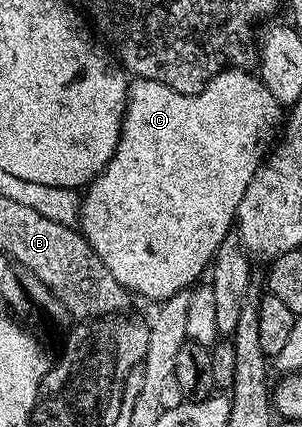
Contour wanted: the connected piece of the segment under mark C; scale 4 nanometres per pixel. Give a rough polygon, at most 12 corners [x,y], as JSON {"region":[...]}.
{"region":[[260,76],[133,77],[80,232],[130,294],[196,286],[283,125]]}

